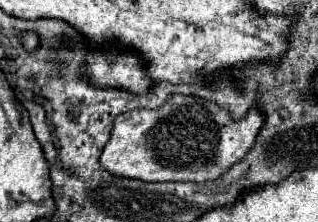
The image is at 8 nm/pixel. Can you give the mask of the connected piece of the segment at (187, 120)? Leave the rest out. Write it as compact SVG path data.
M172 95L164 107L160 109L134 109L128 113L122 113L114 121L112 137L108 145L104 147L104 153L100 157L100 163L114 175L128 177L128 179L140 179L140 181L210 181L218 177L220 171L230 169L244 153L252 147L252 141L256 139L256 133L260 131L260 125L264 123L264 115L258 109L250 109L246 119L232 121L230 115L220 109L216 103L200 99L200 97L186 97L186 95Z

